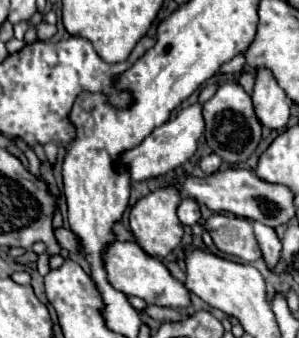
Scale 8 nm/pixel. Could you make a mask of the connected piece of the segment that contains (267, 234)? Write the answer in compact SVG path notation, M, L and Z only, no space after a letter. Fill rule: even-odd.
M255 221L253 223L254 236L258 240L258 246L262 250L262 256L264 256L264 262L268 268L272 268L278 260L280 260L280 250L282 250L282 242L280 238L276 236L274 228L266 226L261 222Z

